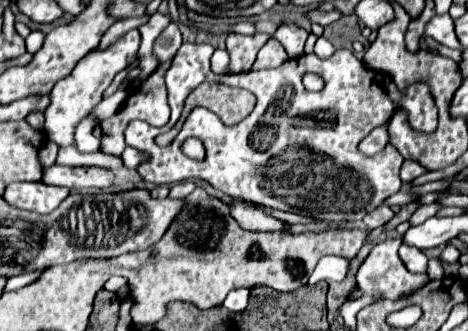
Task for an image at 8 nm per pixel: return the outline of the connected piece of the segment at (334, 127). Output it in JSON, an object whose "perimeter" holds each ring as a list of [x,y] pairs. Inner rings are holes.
{"perimeter":[[[182,44],[176,52],[172,66],[166,72],[168,104],[172,108],[166,126],[154,127],[136,120],[126,126],[126,146],[148,156],[136,168],[144,182],[174,184],[202,178],[212,188],[258,206],[296,212],[324,222],[362,220],[370,210],[402,188],[402,156],[390,144],[382,154],[364,156],[358,150],[360,140],[374,128],[386,126],[398,110],[406,110],[408,122],[416,132],[430,134],[438,126],[438,110],[426,82],[416,82],[400,90],[388,74],[374,72],[358,62],[352,50],[336,50],[336,54],[326,60],[320,60],[316,54],[302,54],[286,60],[278,68],[226,76],[218,76],[210,70],[212,52],[214,48],[210,44]],[[306,72],[320,74],[326,80],[322,92],[308,92],[302,86],[302,76]],[[200,82],[222,82],[226,86],[250,90],[256,96],[252,114],[236,126],[224,126],[212,112],[206,110],[206,116],[194,116],[198,112],[194,110],[174,142],[166,148],[158,146],[154,138],[178,122],[184,100]],[[190,136],[204,142],[204,160],[188,158],[182,152],[180,146]]]}

